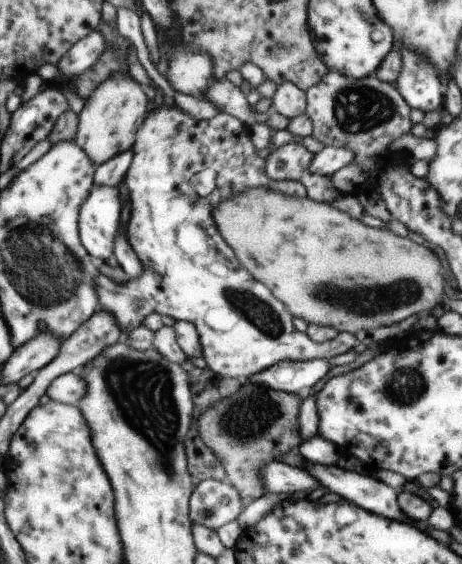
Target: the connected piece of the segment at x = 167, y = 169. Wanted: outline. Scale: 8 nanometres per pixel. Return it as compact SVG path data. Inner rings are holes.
M174 104L155 107L149 113L149 123L145 123L145 127L141 127L141 135L137 135L137 151L132 151L131 166L124 178L129 195L127 243L141 262L141 275L135 279L128 278L121 285L107 279L105 275L99 275L95 283L99 311L107 311L115 317L121 334L135 329L143 322L143 318L152 313L172 317L174 321L192 323L206 366L220 378L231 377L240 379L241 382L246 381L249 375L273 366L273 363L334 358L353 350L357 342L354 334L341 332L331 341L313 343L305 332L296 331L291 324L292 315L289 315L284 303L265 284L240 266L237 255L219 234L211 209L221 199L229 199L253 187L265 187L295 199L306 197L305 188L296 181L269 179L263 169L265 161L253 151L251 142L241 121L227 113L221 112L209 119L193 119L185 115L185 111L179 111ZM209 169L215 172L214 187L208 195L201 197L195 191L195 183L191 181L191 177Z

